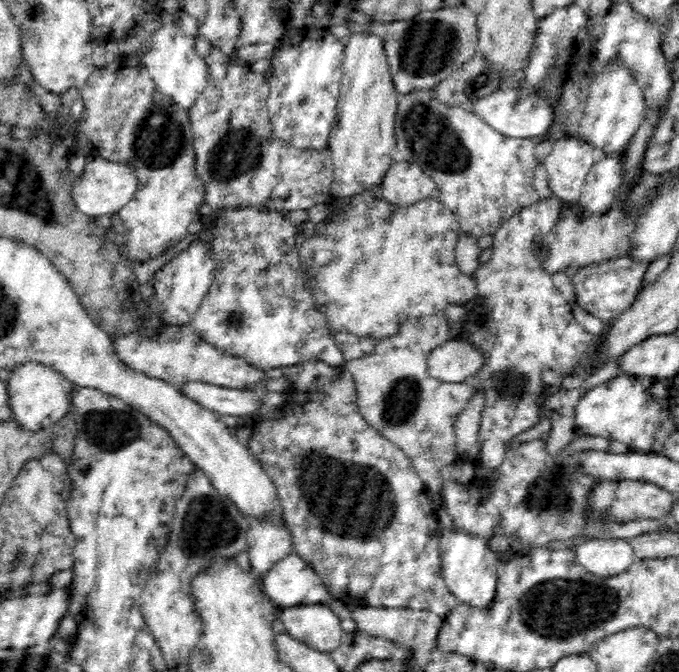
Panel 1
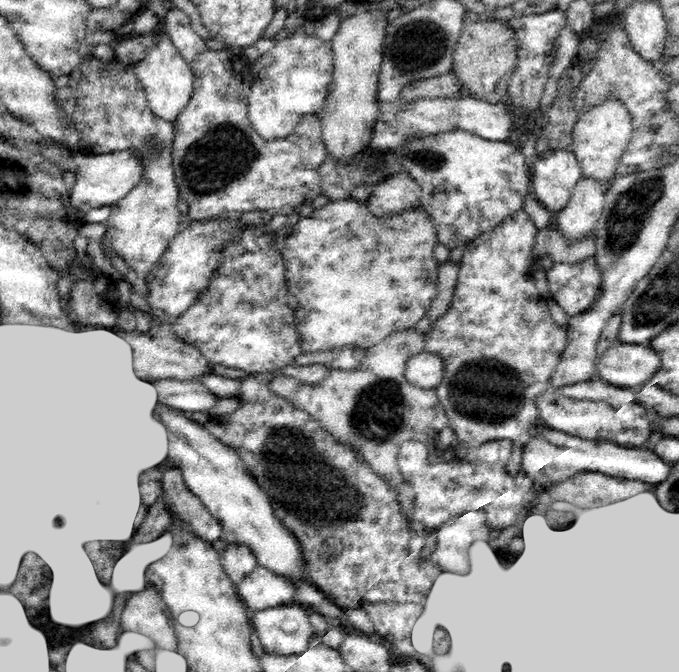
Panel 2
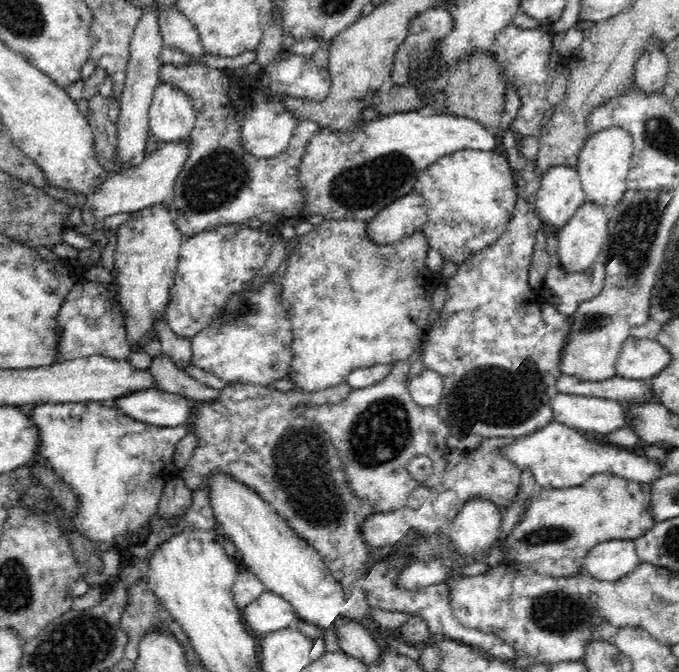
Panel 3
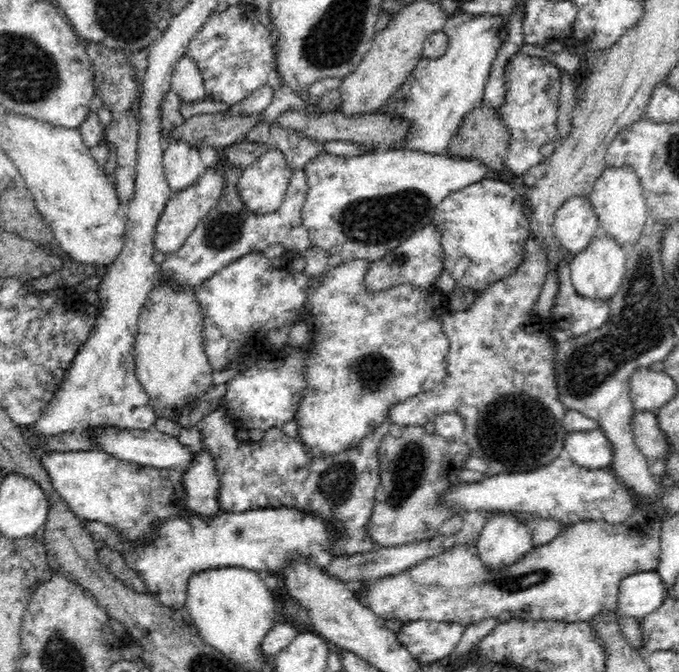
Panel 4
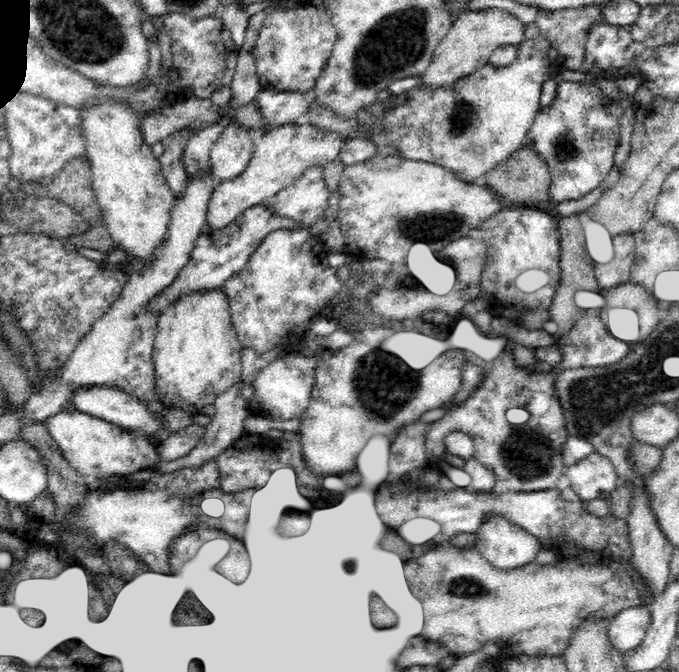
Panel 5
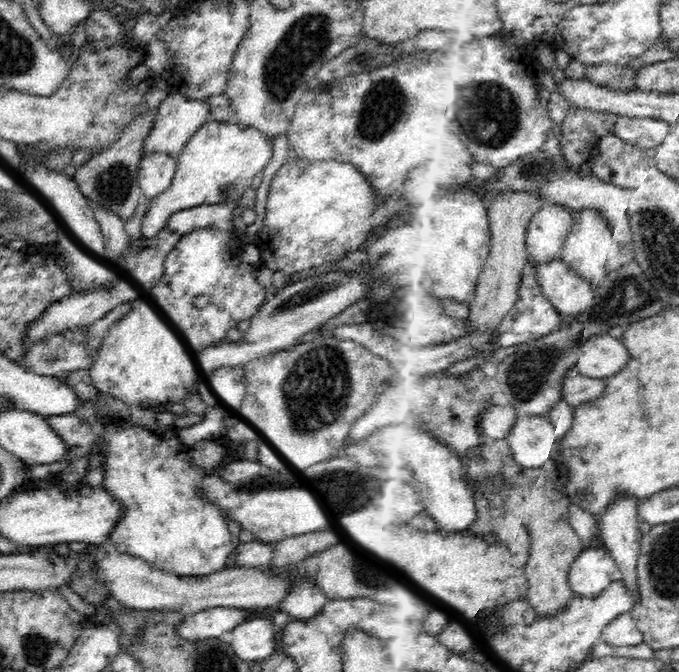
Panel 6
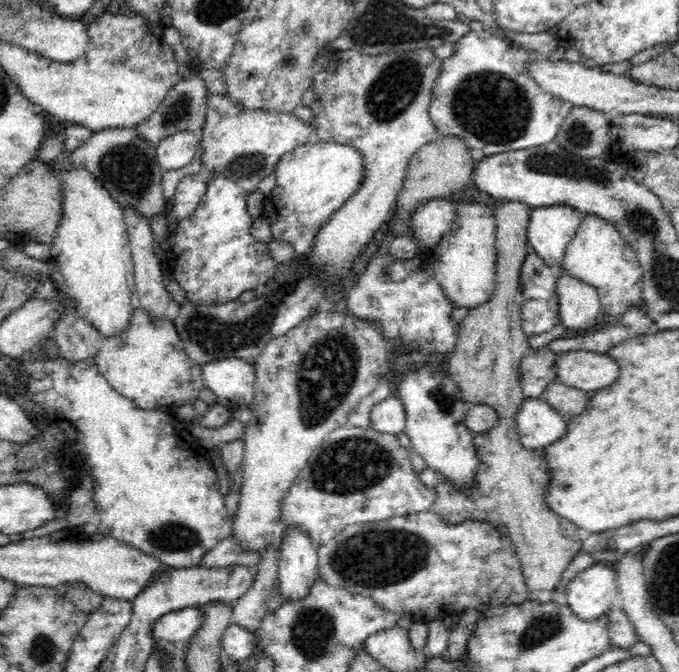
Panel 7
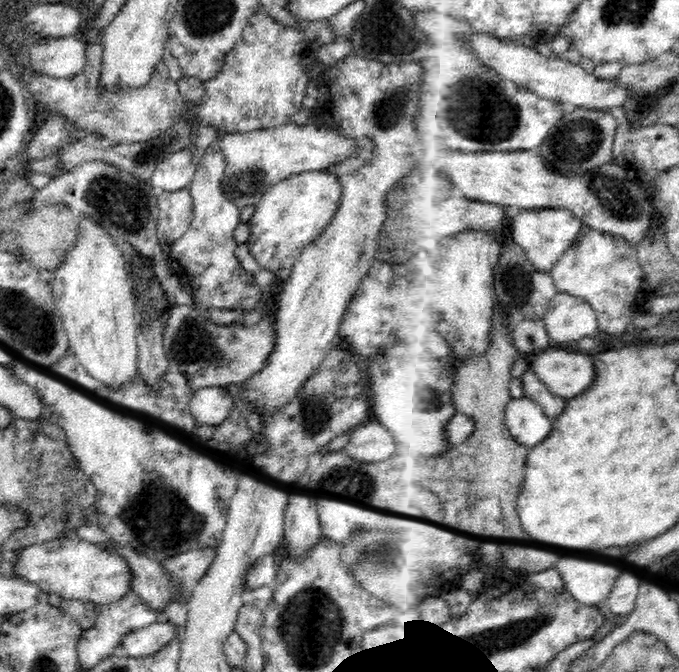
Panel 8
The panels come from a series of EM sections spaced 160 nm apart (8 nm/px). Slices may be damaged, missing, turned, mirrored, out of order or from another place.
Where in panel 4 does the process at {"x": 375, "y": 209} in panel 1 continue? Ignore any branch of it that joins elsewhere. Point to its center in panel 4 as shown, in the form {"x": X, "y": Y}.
{"x": 367, "y": 351}

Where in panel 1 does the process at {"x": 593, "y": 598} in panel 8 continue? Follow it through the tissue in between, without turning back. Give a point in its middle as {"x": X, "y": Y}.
{"x": 606, "y": 558}

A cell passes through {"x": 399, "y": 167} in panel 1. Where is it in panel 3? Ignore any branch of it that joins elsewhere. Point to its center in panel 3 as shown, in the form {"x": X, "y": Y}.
{"x": 406, "y": 216}

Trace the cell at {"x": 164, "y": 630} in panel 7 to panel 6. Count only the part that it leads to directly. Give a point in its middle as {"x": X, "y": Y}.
{"x": 204, "y": 625}

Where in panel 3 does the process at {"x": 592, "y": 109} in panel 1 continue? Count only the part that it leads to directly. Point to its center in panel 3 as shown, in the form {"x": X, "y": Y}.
{"x": 603, "y": 164}

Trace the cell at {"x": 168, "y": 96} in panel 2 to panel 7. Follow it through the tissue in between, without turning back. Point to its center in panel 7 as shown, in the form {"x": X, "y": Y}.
{"x": 175, "y": 152}

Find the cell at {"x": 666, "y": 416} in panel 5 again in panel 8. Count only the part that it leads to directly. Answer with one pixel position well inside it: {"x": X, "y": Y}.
{"x": 567, "y": 375}

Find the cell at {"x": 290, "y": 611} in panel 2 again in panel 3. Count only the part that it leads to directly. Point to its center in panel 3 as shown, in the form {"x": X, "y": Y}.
{"x": 285, "y": 655}

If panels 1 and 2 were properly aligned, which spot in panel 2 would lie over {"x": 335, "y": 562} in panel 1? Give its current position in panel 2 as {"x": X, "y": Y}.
{"x": 316, "y": 559}

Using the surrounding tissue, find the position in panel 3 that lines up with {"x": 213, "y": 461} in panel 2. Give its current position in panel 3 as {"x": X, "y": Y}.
{"x": 224, "y": 474}

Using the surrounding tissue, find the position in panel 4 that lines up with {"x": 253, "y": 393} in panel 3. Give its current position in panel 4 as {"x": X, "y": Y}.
{"x": 283, "y": 428}

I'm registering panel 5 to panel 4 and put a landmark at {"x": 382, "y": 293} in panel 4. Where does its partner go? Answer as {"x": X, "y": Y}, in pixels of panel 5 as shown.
{"x": 416, "y": 296}

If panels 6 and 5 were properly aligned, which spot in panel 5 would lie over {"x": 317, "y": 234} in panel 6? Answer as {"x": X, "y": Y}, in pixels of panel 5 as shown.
{"x": 389, "y": 239}

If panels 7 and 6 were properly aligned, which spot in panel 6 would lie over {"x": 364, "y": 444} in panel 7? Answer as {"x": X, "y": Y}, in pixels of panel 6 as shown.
{"x": 345, "y": 477}

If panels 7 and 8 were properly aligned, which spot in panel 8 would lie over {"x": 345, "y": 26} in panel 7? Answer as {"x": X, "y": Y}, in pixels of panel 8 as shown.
{"x": 343, "y": 38}

